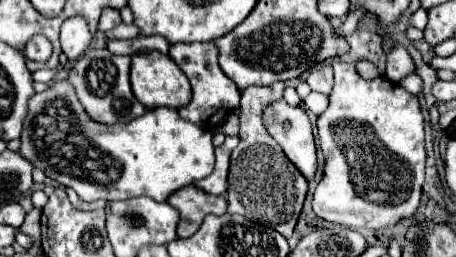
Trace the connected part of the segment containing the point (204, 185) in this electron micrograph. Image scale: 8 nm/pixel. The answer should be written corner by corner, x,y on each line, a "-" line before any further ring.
227,136
225,142
215,148
215,156
217,156
217,162
215,162
215,170
203,178
203,180
197,180
195,186
209,192
209,194
225,194
227,192
227,174
229,174
229,156
233,152
233,148
239,144
239,138
237,136

